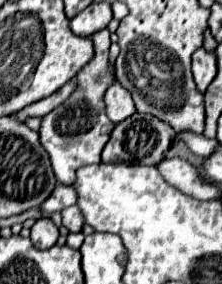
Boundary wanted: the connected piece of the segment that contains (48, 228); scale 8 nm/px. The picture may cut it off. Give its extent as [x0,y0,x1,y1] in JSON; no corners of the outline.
[30,219,58,249]

